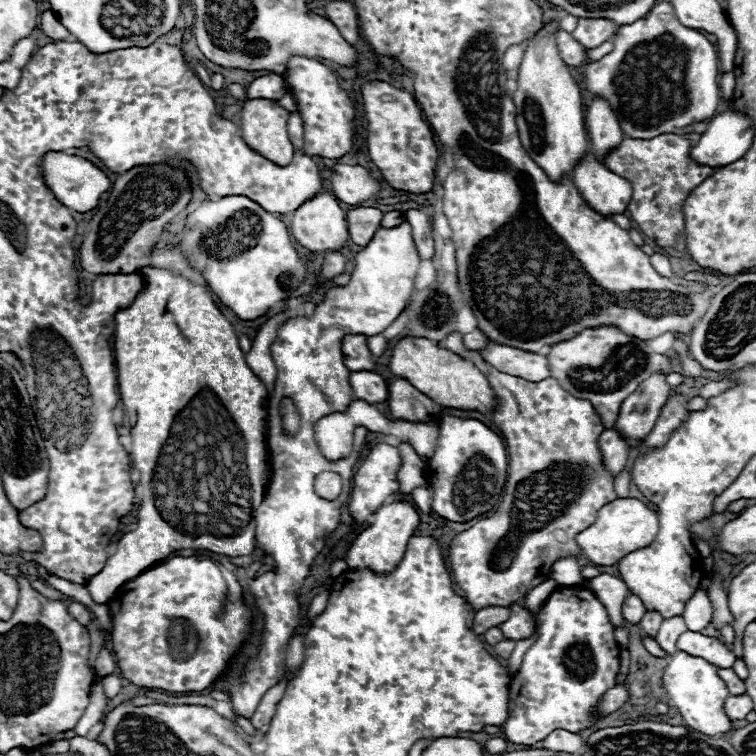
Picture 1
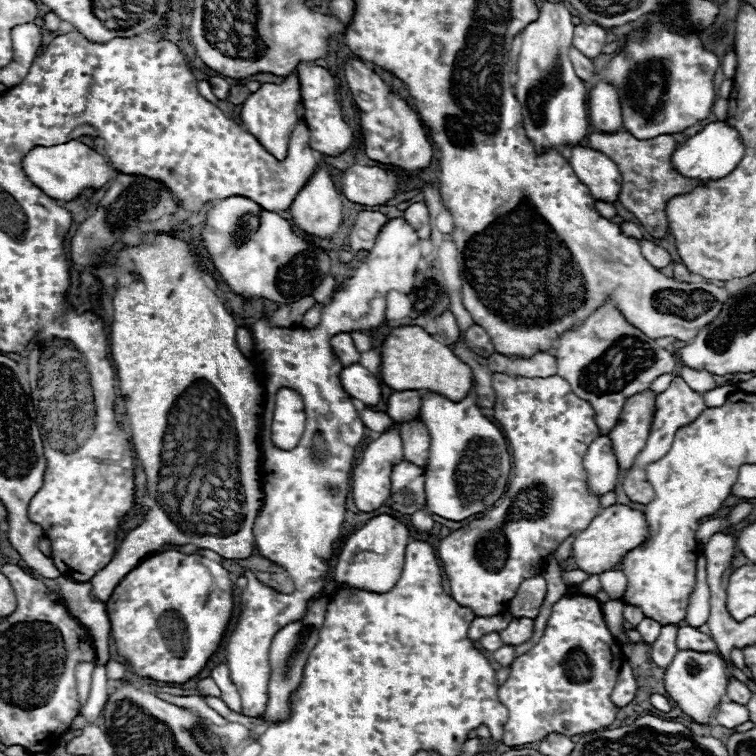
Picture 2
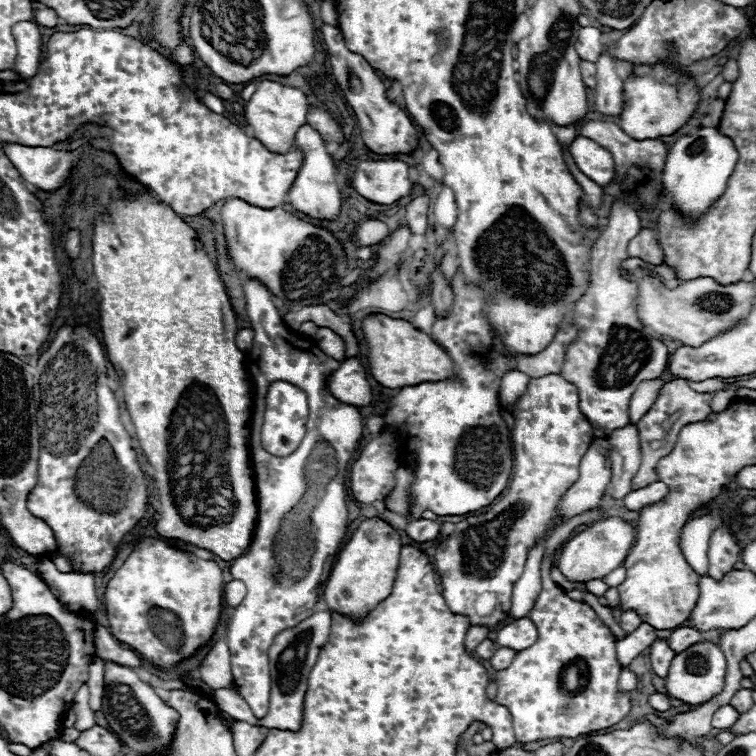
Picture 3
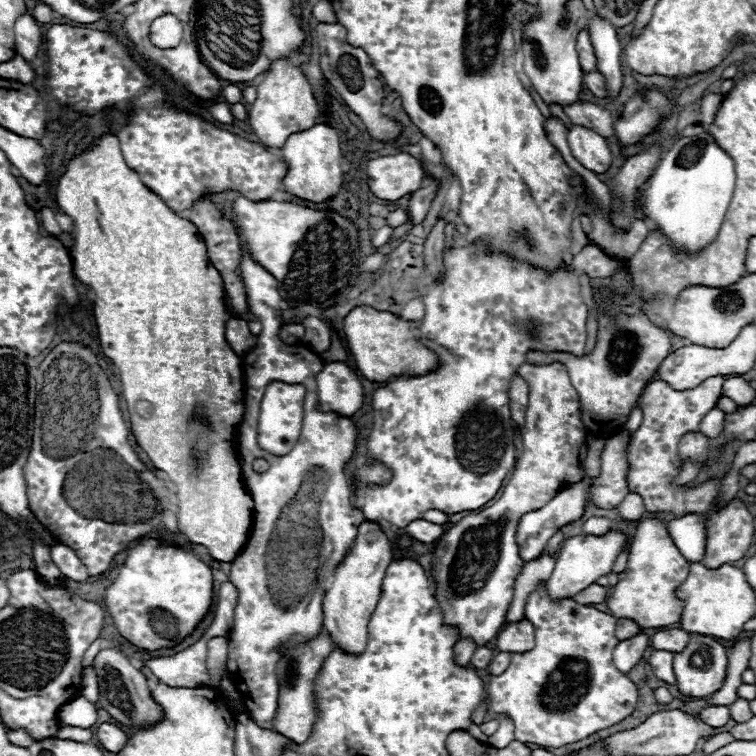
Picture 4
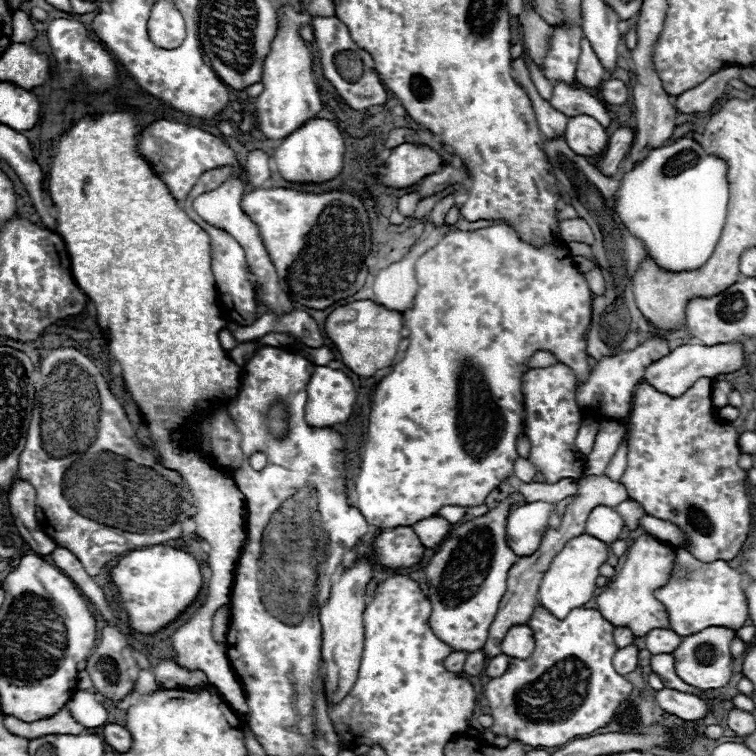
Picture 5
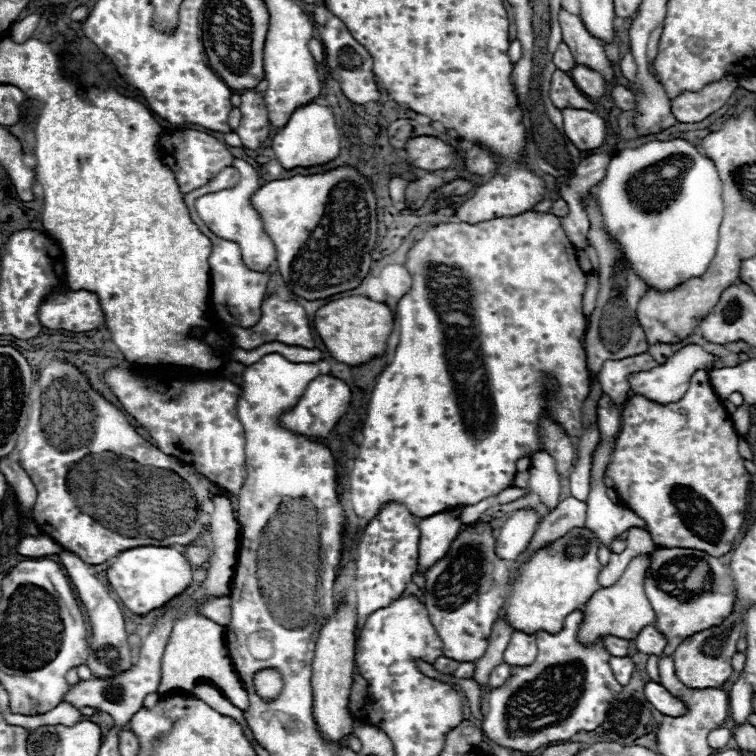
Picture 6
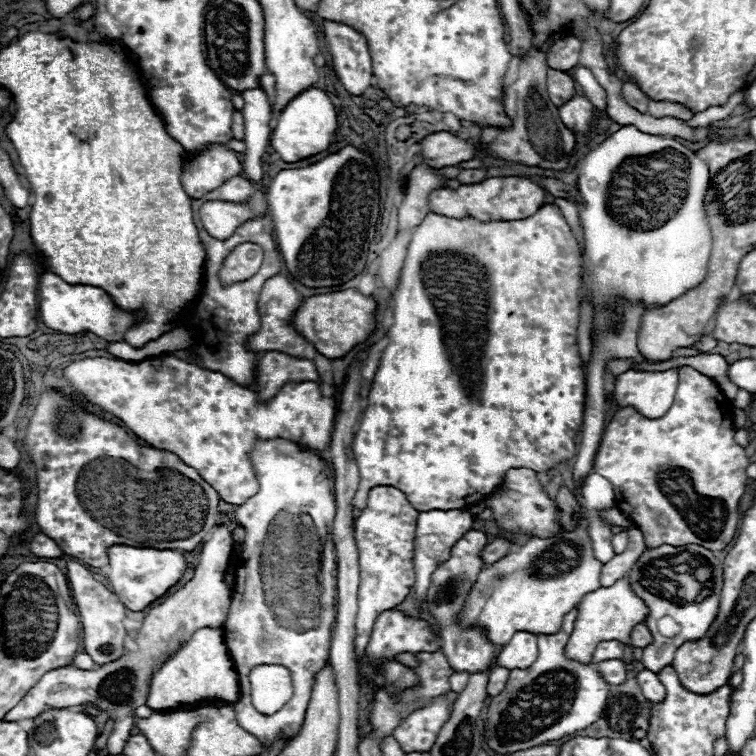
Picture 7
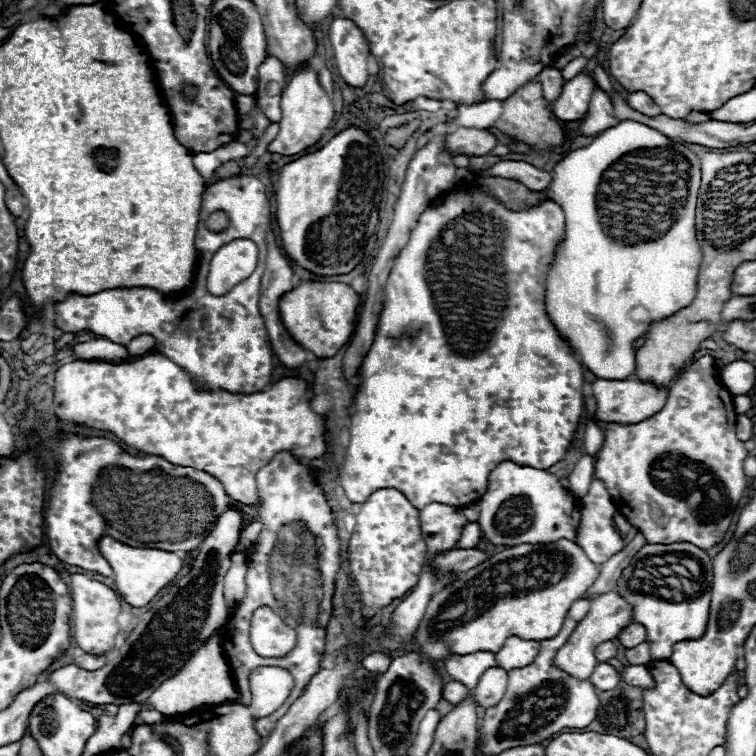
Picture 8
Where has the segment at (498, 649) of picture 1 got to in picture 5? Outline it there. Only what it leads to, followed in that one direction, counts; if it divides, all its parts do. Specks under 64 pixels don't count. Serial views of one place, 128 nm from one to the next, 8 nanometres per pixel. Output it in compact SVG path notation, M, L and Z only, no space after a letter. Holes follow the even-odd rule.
M500 654L500 656L492 658L492 660L488 660L488 664L486 664L486 674L488 674L490 678L502 676L502 674L508 670L508 662L510 662L510 658L504 656L504 654Z

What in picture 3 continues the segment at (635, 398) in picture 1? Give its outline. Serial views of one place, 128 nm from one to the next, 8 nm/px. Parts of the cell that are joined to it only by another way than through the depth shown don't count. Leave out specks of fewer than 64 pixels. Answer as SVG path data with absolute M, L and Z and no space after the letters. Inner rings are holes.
M628 424L624 428L616 428L608 436L608 444L610 444L608 458L612 466L612 480L606 494L618 500L632 490L630 480L640 466L640 440L636 426Z

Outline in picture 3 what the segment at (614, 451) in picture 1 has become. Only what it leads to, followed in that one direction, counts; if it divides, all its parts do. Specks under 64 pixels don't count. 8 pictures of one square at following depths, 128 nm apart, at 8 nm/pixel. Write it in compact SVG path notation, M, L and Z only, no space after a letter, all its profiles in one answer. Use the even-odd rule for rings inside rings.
M596 438L580 462L580 478L568 488L558 504L558 512L564 522L578 514L584 514L600 504L600 498L610 484L610 462L608 462L608 442Z

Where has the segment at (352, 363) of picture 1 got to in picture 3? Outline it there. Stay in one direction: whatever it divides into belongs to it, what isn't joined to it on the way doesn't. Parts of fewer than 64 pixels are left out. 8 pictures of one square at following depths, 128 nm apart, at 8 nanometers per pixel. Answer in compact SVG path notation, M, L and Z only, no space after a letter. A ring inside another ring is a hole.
M318 328L318 332L314 334L314 342L320 344L320 350L324 354L328 354L334 360L340 360L340 362L344 360L344 342L330 328Z

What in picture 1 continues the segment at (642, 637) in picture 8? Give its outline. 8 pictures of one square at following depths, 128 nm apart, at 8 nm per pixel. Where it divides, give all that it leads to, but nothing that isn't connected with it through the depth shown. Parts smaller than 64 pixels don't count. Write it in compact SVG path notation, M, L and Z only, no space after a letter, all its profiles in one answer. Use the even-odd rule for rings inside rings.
M686 630L678 638L678 650L688 652L690 656L698 656L708 660L710 664L716 664L718 668L732 668L736 662L736 656L718 640L712 636L704 636L700 632Z

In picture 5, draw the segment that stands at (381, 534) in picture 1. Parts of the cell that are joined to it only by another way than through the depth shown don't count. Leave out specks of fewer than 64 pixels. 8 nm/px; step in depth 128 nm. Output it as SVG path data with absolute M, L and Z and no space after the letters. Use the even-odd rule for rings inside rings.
M368 558L356 562L352 568L340 574L340 580L332 586L328 604L320 610L322 624L322 688L328 704L340 704L340 700L352 690L358 678L358 666L364 648L364 608L366 608L366 584L372 578L372 564Z

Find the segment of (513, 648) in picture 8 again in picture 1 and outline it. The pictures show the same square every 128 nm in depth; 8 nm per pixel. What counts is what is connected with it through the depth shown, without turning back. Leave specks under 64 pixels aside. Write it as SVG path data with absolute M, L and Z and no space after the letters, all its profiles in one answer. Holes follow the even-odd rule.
M516 602L510 606L510 610L512 610L510 618L500 624L500 630L504 632L504 636L508 640L530 638L532 632L534 632L534 618L530 616L530 612Z

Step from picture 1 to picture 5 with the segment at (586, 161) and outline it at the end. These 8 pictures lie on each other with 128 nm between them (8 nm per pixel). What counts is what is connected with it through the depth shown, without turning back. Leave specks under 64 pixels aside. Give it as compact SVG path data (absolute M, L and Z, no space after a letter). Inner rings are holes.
M570 116L566 124L566 142L580 156L598 156L608 144L608 134L592 116Z

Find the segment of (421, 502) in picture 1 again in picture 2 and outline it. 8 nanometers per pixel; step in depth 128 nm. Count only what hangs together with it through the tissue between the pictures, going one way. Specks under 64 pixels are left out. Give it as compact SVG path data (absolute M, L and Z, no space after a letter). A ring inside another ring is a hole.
M424 506L424 510L420 510L420 512L416 512L412 518L410 518L410 524L418 530L418 532L428 532L428 530L432 530L434 528L434 520L432 520L432 516L430 516L430 512L426 510L426 506Z

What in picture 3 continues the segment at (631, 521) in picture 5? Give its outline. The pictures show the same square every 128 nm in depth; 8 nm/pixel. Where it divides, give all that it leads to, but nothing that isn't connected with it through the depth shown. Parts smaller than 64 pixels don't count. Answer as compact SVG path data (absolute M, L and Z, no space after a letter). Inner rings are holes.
M654 482L646 488L640 488L640 490L632 490L626 498L624 498L624 506L628 510L642 510L644 506L648 504L654 504L658 500L662 500L664 496L668 494L668 486L664 482Z

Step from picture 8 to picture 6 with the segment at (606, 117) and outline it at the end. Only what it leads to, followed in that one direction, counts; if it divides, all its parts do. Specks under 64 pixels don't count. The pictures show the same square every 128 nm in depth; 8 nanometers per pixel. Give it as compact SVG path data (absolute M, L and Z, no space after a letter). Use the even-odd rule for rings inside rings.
M576 66L570 72L574 84L580 88L580 92L584 92L588 98L602 98L606 94L606 82L602 80L602 76L586 66Z

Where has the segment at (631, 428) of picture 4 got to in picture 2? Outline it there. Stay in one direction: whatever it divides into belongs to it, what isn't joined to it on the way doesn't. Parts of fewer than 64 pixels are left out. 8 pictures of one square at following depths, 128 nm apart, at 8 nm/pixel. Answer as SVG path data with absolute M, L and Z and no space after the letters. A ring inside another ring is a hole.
M664 374L664 376L658 376L652 384L650 384L650 392L656 392L656 394L660 394L660 392L664 392L666 388L668 388L668 384L674 380L674 374Z

